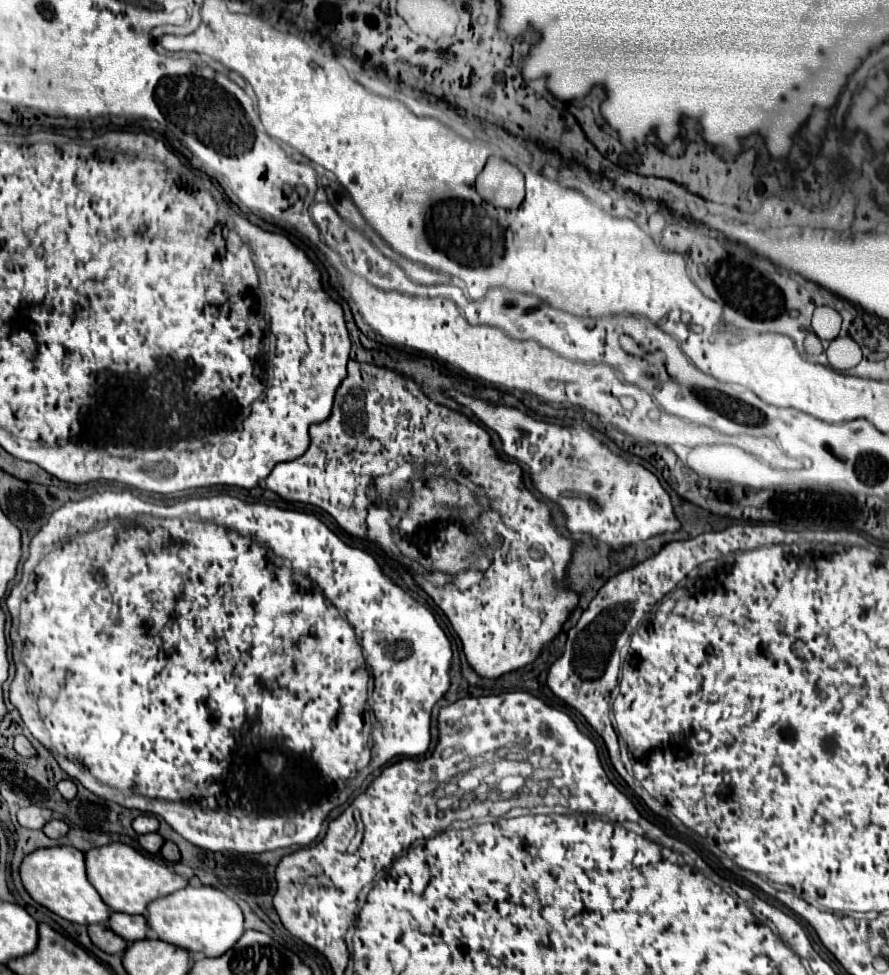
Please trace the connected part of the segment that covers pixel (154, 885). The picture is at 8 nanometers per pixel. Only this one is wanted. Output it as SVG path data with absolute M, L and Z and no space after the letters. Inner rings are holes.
M108 843L102 847L92 847L84 853L84 859L86 859L88 881L94 885L102 901L112 911L144 915L148 901L166 897L182 889L184 885L188 885L188 881L182 875L178 875L174 869L170 869L168 865L160 865L154 859L138 853L134 847L124 843Z

